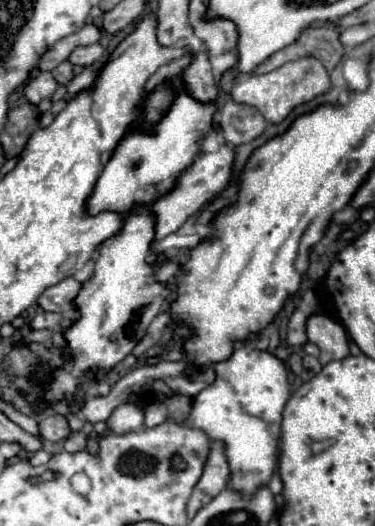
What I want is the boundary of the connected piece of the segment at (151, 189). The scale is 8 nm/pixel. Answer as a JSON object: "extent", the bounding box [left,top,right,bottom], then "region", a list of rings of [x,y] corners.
{"extent":[87,55,217,215],"region":[[[183,55],[181,59],[163,65],[147,83],[147,91],[151,91],[155,85],[169,81],[171,87],[179,91],[175,103],[171,105],[169,113],[161,119],[161,123],[155,127],[155,133],[141,133],[133,131],[129,133],[119,147],[115,149],[111,161],[107,163],[105,171],[101,173],[89,201],[87,201],[87,211],[91,215],[101,213],[101,211],[131,211],[135,203],[151,205],[161,193],[169,191],[177,179],[177,175],[189,167],[189,163],[197,157],[201,151],[201,143],[211,131],[211,121],[217,111],[215,103],[199,103],[181,89],[181,79],[179,73],[189,65],[191,57]]]}

